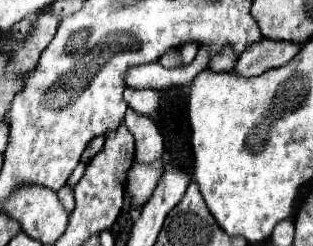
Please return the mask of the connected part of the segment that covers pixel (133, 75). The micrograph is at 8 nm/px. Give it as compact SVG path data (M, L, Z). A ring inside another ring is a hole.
M200 51L196 55L196 59L186 67L166 69L160 63L132 67L126 75L126 83L128 83L128 87L134 87L134 89L146 89L146 87L170 89L170 87L178 87L178 85L188 85L202 71L202 67L208 65L208 61L210 59L206 59L206 55L202 55L202 51Z

